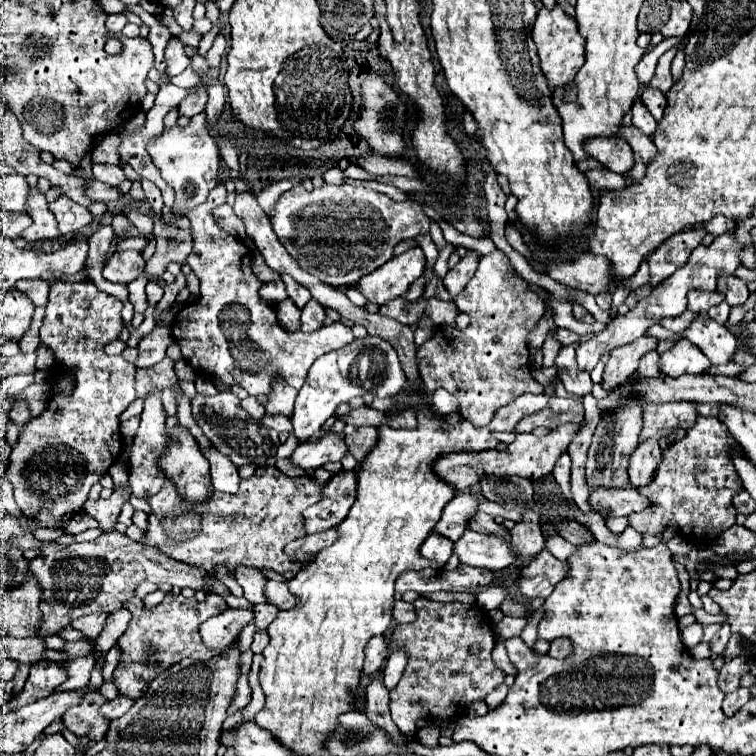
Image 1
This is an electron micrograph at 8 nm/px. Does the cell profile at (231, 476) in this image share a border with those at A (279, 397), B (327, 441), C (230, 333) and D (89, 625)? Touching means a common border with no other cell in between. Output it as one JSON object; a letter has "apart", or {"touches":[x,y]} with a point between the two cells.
{"A":"apart","B":"apart","C":"apart","D":"apart"}

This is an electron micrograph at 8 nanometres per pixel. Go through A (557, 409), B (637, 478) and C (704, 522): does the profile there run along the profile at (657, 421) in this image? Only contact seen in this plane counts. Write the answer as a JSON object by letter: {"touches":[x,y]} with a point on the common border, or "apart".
{"A":"apart","B":{"touches":[649,438]},"C":{"touches":[694,423]}}

